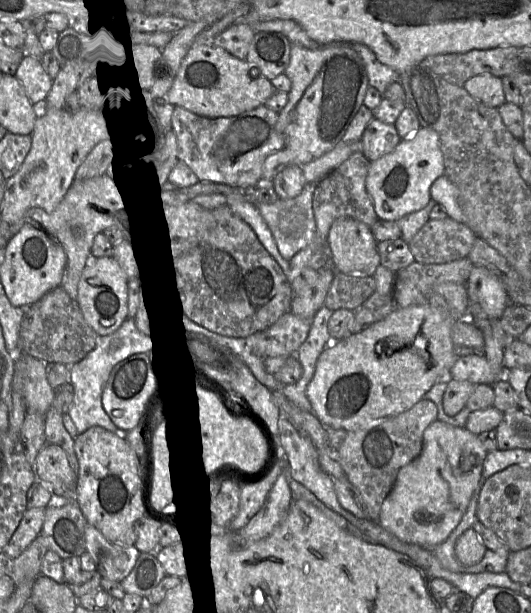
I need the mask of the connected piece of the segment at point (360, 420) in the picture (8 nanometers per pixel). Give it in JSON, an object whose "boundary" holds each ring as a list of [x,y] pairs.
{"boundary":[[[429,303],[397,307],[358,333],[332,339],[319,356],[315,373],[306,389],[313,413],[326,427],[352,431],[407,411],[423,399],[435,383],[450,376],[450,370],[458,359],[451,336],[454,320]]]}

